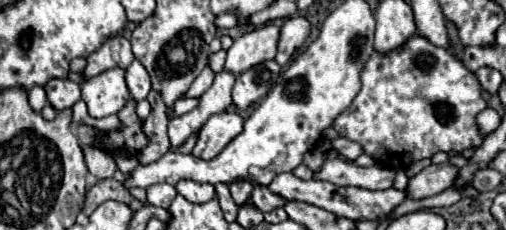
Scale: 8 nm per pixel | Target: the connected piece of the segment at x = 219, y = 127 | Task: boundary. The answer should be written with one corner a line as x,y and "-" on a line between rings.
222,111
214,113
200,129
198,143
192,151
194,157
200,159
212,159
216,157
238,133
242,133
244,117
240,117
234,111

